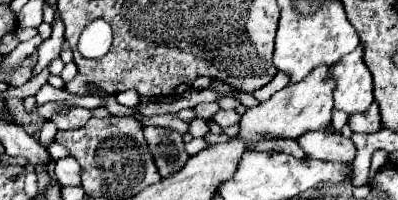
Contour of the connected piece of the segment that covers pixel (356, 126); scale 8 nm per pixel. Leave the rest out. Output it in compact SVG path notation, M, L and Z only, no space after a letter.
M373 103L365 113L353 113L349 117L349 127L351 131L357 133L375 133L381 129L381 115L379 115L379 105Z

